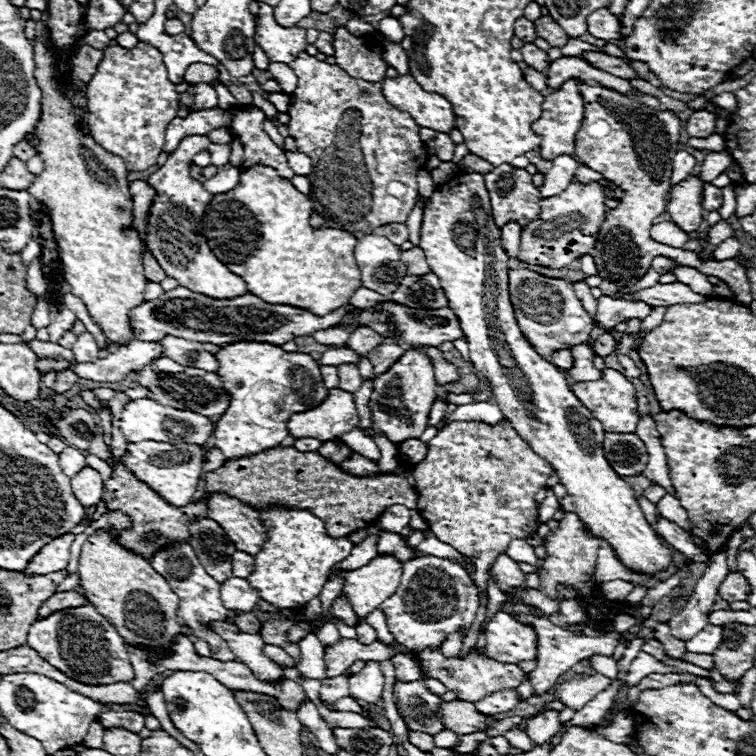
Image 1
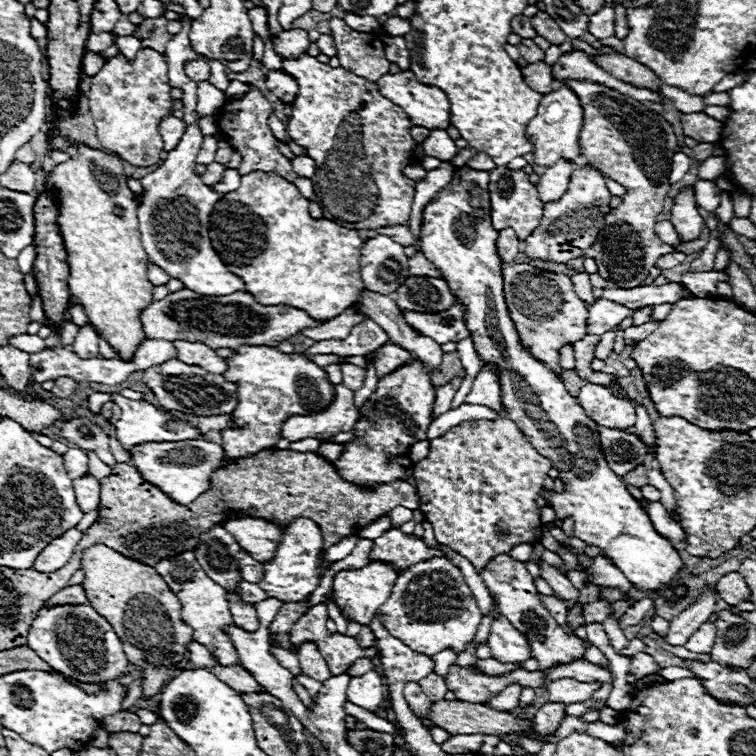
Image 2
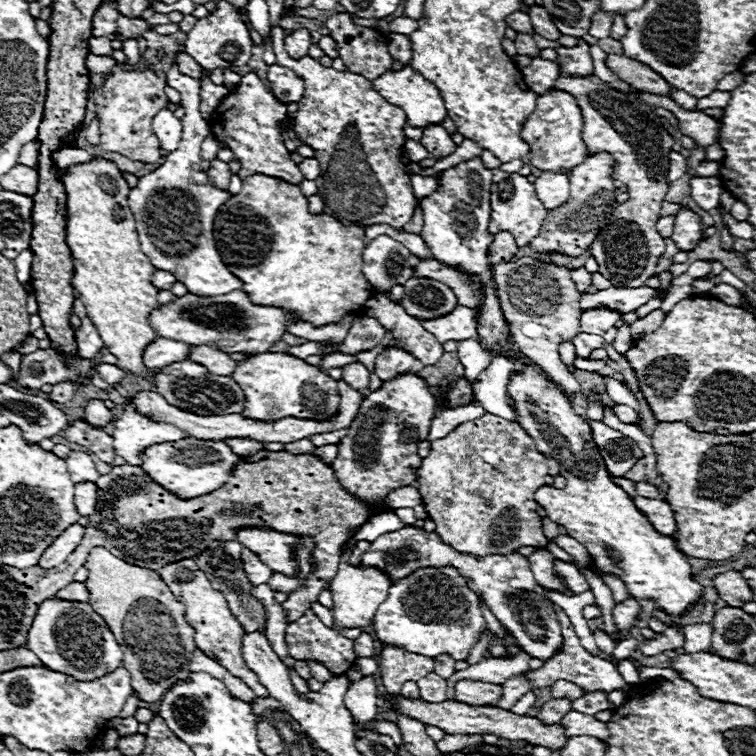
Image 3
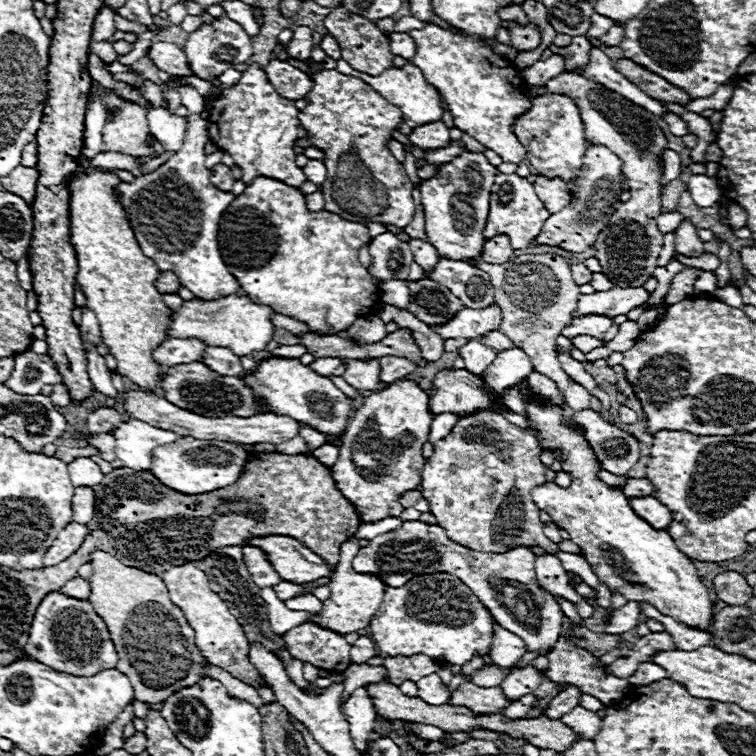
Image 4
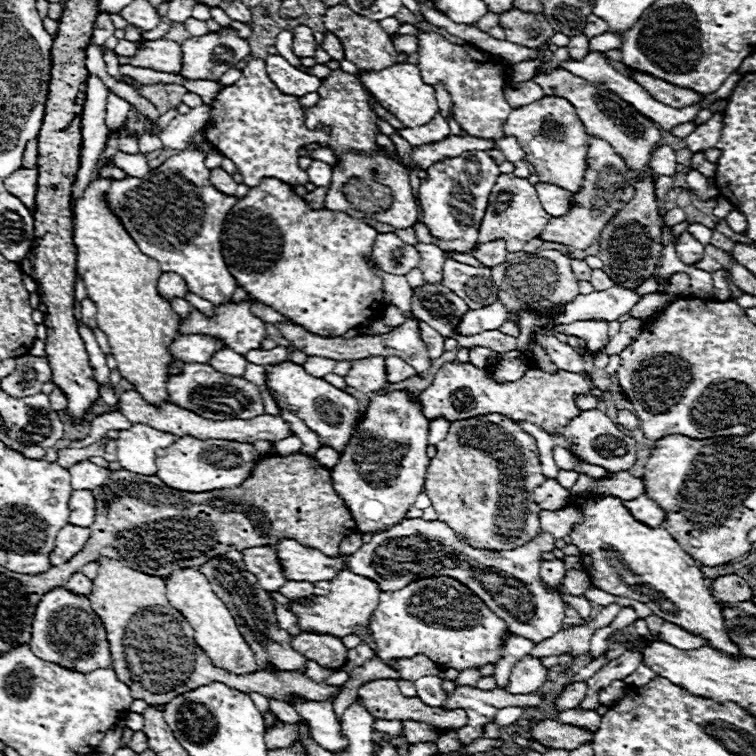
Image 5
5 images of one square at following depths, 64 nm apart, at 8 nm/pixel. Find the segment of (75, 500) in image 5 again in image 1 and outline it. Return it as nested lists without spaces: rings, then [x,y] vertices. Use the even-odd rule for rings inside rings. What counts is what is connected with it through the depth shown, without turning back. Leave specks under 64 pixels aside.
[[[84,466],[74,478],[72,478],[72,492],[76,494],[76,498],[80,498],[80,504],[84,508],[94,506],[100,502],[102,492],[104,492],[104,480],[100,478],[100,474],[90,468]]]

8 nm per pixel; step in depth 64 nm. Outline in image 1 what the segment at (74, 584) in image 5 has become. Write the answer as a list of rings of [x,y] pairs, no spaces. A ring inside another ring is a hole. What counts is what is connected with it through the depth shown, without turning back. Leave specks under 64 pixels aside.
[[[76,590],[60,592],[60,594],[50,596],[50,598],[40,606],[40,610],[38,610],[38,618],[46,618],[46,616],[50,616],[50,614],[56,612],[56,610],[78,608],[78,606],[84,606],[84,598],[82,598]]]

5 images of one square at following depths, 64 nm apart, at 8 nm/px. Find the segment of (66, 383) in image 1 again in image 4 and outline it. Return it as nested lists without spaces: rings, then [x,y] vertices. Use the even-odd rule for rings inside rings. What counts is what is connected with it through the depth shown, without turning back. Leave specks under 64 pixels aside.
[[[56,384],[50,398],[52,398],[54,406],[68,406],[70,400],[72,400],[70,392],[68,392],[68,386],[64,386],[64,384]]]

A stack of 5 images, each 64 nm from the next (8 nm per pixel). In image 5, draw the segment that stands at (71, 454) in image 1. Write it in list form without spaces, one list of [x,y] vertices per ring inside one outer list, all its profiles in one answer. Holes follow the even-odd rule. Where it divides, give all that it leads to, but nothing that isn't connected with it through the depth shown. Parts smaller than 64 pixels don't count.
[[[90,460],[76,462],[74,466],[68,468],[68,472],[72,476],[74,490],[94,490],[96,486],[102,486],[110,474],[110,470],[104,470],[96,464],[92,464]]]

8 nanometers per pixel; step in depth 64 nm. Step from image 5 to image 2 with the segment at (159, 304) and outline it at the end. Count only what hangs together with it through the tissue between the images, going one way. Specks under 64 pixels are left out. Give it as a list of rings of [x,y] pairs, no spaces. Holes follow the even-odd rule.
[[[52,112],[48,116],[48,122],[54,126],[48,132],[48,150],[64,150],[70,154],[68,162],[62,162],[54,166],[46,174],[44,188],[56,190],[56,204],[58,204],[58,228],[64,240],[64,248],[68,254],[68,288],[74,298],[80,300],[84,306],[90,324],[100,332],[100,336],[122,356],[132,358],[136,352],[136,342],[144,340],[144,334],[140,330],[140,310],[152,302],[152,284],[146,278],[148,268],[148,254],[142,248],[140,230],[138,230],[138,218],[136,218],[136,202],[132,198],[130,188],[126,186],[126,174],[122,168],[120,158],[106,154],[102,150],[90,148],[86,144],[70,144],[68,138],[64,138],[58,132],[58,114]]]

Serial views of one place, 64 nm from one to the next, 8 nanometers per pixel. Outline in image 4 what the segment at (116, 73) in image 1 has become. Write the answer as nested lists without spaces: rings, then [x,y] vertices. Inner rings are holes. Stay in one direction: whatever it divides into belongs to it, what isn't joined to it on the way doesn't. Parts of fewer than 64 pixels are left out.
[[[142,80],[142,84],[138,86],[138,92],[144,96],[144,100],[148,104],[152,104],[154,108],[160,108],[162,106],[162,100],[164,100],[164,94],[160,90],[158,84],[150,82],[150,80]],[[106,90],[104,96],[106,124],[102,130],[102,142],[106,152],[120,152],[134,158],[156,158],[156,150],[148,144],[148,110],[136,102],[128,102],[122,96],[116,96],[112,90]]]

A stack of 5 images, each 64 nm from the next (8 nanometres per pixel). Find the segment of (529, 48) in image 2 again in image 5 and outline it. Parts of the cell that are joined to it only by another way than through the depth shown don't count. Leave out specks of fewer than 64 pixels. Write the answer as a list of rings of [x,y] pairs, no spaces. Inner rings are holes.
[[[510,10],[500,14],[500,26],[504,28],[508,42],[524,48],[538,48],[554,34],[544,14],[538,16],[522,10]]]

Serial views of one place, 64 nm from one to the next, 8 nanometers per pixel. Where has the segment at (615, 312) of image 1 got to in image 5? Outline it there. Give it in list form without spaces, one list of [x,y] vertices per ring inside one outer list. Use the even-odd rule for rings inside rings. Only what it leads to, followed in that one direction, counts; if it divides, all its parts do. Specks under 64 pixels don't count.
[[[580,320],[572,324],[560,324],[558,332],[566,336],[578,336],[588,342],[588,350],[604,348],[604,334],[608,332],[608,322],[600,320]]]

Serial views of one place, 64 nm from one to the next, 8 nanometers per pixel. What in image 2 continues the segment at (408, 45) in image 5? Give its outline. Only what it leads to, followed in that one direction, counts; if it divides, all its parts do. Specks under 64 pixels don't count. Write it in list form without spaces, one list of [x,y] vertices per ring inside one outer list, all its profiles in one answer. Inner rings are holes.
[[[386,38],[386,46],[384,46],[384,52],[386,52],[386,58],[396,64],[402,72],[408,70],[410,66],[410,50],[406,48],[406,42],[404,38]]]

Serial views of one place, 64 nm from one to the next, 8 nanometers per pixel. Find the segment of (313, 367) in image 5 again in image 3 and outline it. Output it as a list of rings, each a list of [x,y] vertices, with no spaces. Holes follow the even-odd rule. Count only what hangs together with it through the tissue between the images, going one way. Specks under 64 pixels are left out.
[[[328,354],[328,356],[324,356],[324,362],[322,362],[322,370],[326,372],[330,366],[346,366],[346,364],[350,364],[350,362],[356,362],[358,358],[356,356],[352,356],[352,354]]]

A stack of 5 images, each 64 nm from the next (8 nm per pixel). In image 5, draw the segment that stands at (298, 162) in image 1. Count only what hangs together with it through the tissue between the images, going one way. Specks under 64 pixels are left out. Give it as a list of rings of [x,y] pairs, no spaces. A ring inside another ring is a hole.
[[[312,160],[312,164],[306,168],[306,174],[314,186],[328,186],[332,178],[332,168],[320,160]]]

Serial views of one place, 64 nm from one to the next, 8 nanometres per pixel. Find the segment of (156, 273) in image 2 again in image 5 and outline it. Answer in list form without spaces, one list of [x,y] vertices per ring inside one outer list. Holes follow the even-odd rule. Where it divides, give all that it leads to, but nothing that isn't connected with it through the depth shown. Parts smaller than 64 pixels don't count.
[[[162,274],[158,278],[158,292],[162,294],[162,298],[170,300],[170,298],[182,298],[188,288],[184,286],[184,280],[178,274]]]

